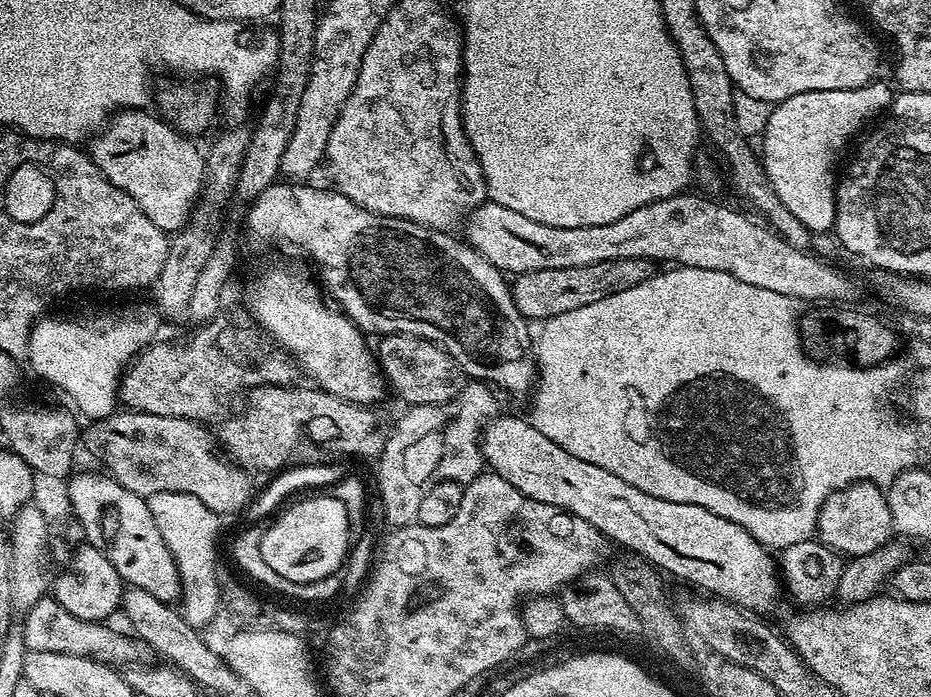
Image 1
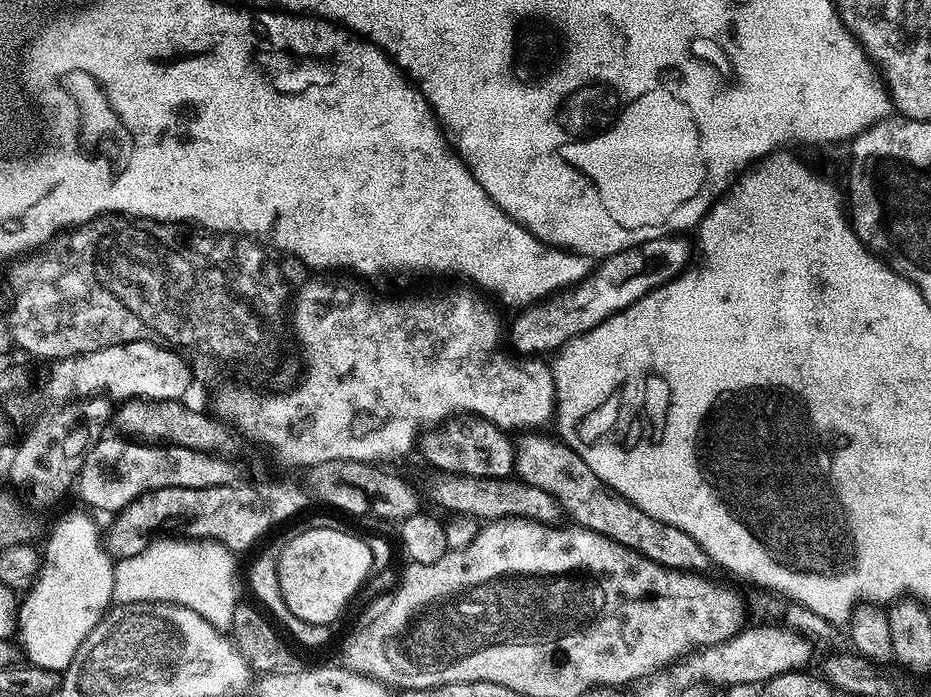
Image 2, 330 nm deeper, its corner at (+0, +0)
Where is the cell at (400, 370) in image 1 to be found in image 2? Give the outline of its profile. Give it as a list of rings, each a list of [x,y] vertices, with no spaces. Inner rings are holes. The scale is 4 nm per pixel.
[[[464,414],[427,429],[418,441],[418,452],[434,467],[441,468],[444,474],[503,480],[513,475],[516,466],[514,440],[508,436],[511,435],[505,429],[494,426],[488,420]]]

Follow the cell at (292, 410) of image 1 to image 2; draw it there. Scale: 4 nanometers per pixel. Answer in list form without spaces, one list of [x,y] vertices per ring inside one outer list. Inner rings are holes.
[[[451,474],[443,477],[444,481],[436,488],[436,500],[444,508],[450,508],[454,514],[470,512],[474,516],[481,516],[481,521],[502,520],[505,516],[514,516],[522,520],[530,520],[545,526],[552,526],[562,516],[562,509],[558,501],[544,490],[514,478],[491,480],[477,476],[454,476]]]

